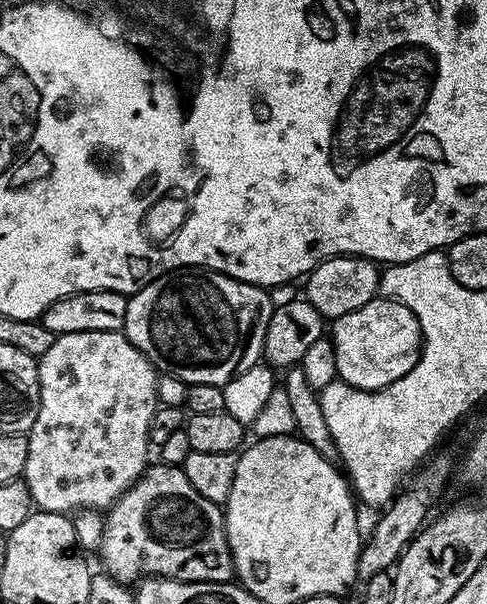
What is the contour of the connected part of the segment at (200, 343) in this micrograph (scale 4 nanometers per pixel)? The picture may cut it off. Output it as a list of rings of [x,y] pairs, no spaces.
[[[175,270],[158,280],[154,280],[148,286],[133,293],[128,299],[128,318],[124,329],[126,337],[151,360],[159,373],[167,372],[176,378],[180,378],[188,386],[191,384],[216,384],[223,386],[239,372],[244,372],[263,359],[262,347],[264,346],[264,334],[268,330],[268,322],[272,318],[276,307],[275,301],[270,301],[271,293],[265,288],[258,288],[255,284],[245,284],[231,276],[225,276],[223,272],[212,272],[209,270]]]

